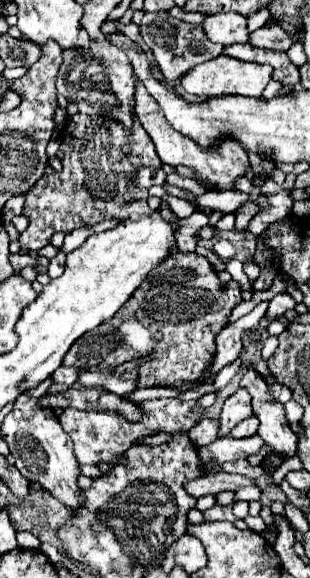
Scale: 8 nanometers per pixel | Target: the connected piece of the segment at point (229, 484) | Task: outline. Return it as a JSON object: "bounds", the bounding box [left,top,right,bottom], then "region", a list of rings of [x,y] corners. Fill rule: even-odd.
{"bounds":[184,471,250,499],"region":[[[218,471],[218,473],[208,473],[204,477],[186,481],[184,489],[190,497],[198,499],[198,497],[216,495],[222,491],[238,491],[240,487],[246,487],[246,485],[250,485],[250,479],[246,479],[242,475],[230,475],[230,473]]]}

